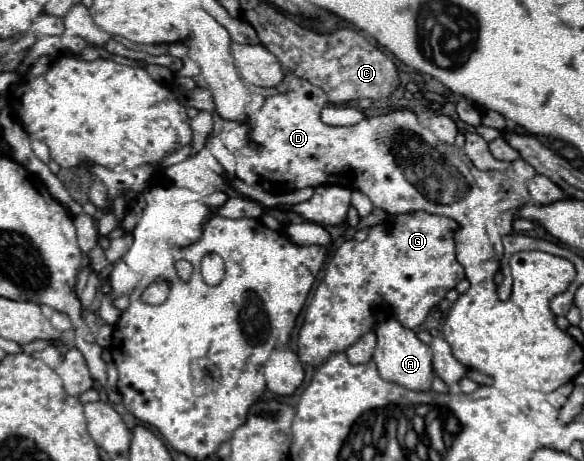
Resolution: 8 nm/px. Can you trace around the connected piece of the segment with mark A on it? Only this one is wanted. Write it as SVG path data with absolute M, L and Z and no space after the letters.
M378 316L374 332L376 332L378 342L376 342L372 360L378 366L380 376L388 382L396 382L396 384L410 388L410 390L428 390L430 384L432 384L432 378L434 378L430 348L424 342L420 342L412 330L404 328L394 318Z

